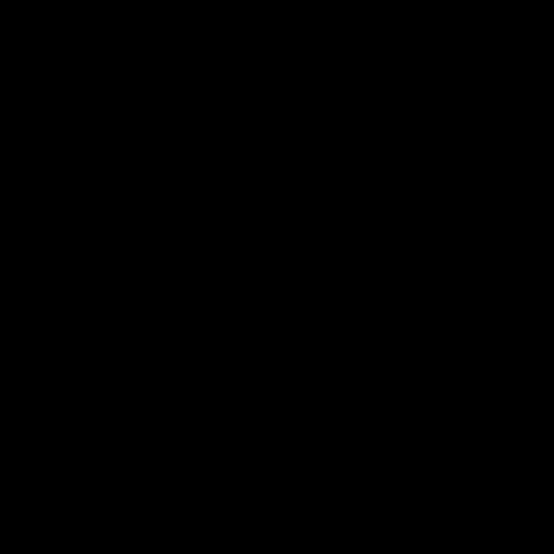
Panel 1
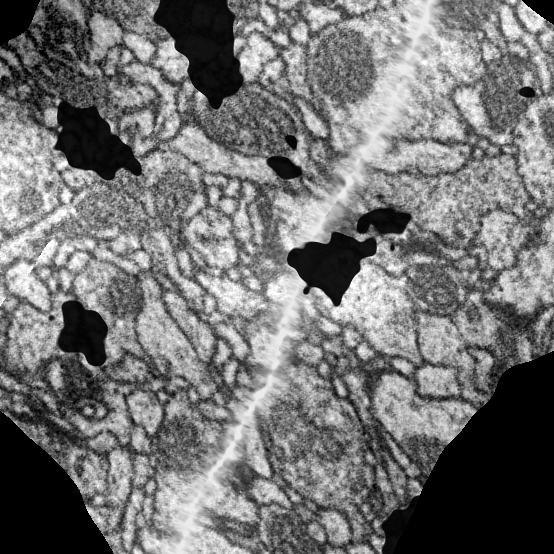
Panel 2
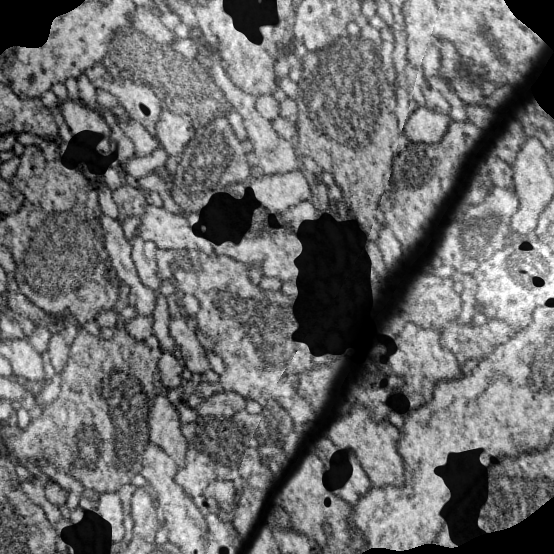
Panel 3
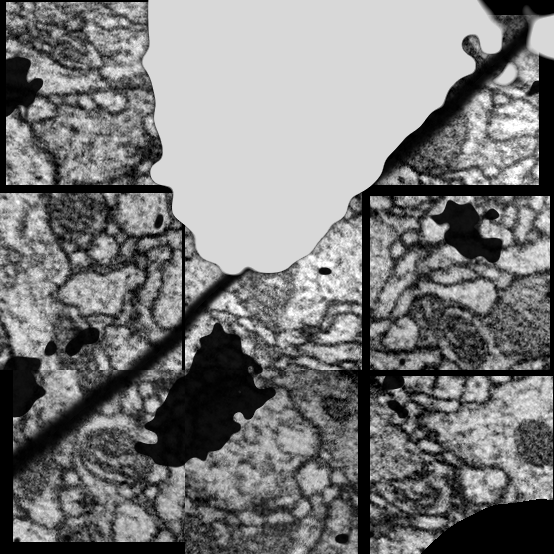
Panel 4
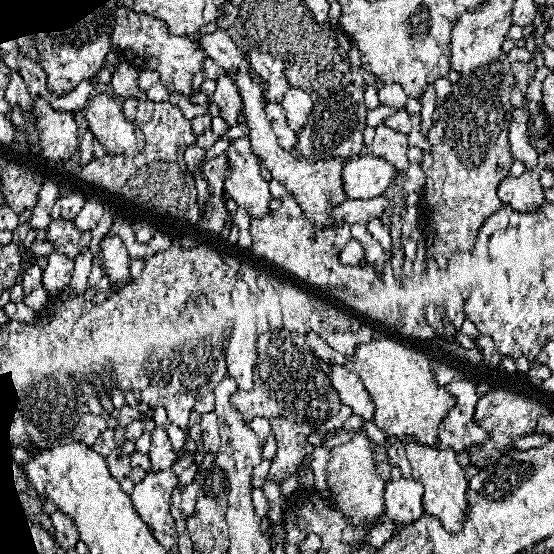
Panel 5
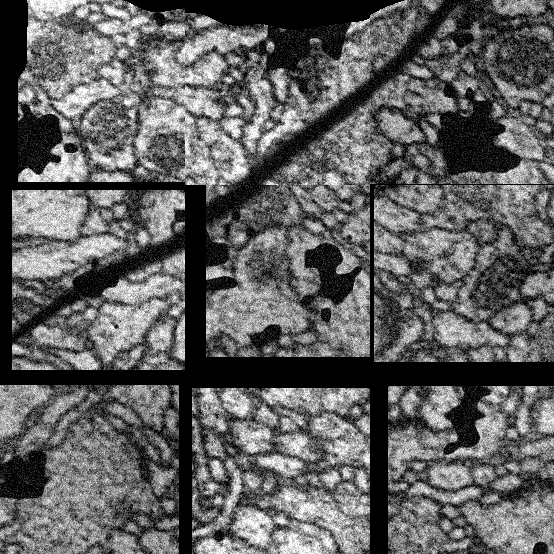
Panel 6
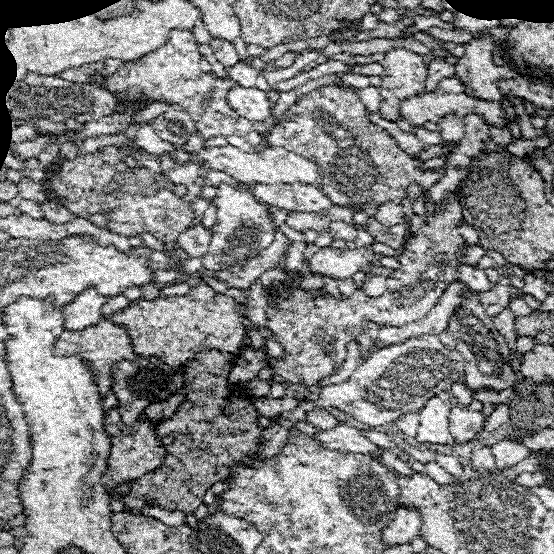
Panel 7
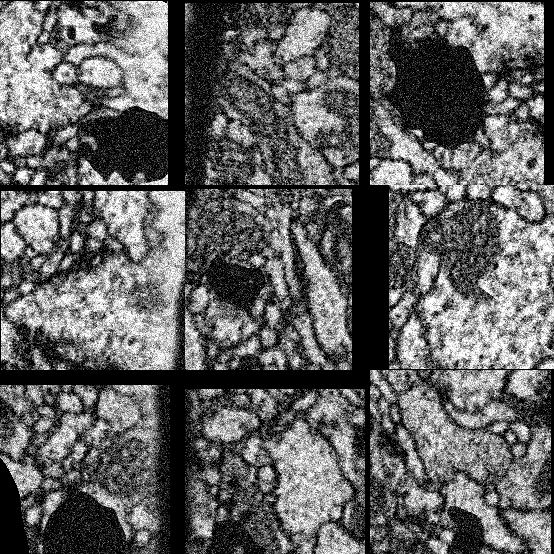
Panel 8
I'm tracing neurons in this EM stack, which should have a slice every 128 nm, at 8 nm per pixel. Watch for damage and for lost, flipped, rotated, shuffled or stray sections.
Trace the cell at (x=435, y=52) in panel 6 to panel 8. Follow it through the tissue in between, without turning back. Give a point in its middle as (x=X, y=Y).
(x=107, y=317)

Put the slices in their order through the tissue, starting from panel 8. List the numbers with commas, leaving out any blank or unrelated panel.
8, 2, 7, 3, 5, 4, 6

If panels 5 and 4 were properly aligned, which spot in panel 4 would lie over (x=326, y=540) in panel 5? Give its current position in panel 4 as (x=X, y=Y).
(x=84, y=159)

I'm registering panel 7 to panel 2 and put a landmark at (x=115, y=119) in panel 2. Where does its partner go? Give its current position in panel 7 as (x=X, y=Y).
(x=492, y=323)

